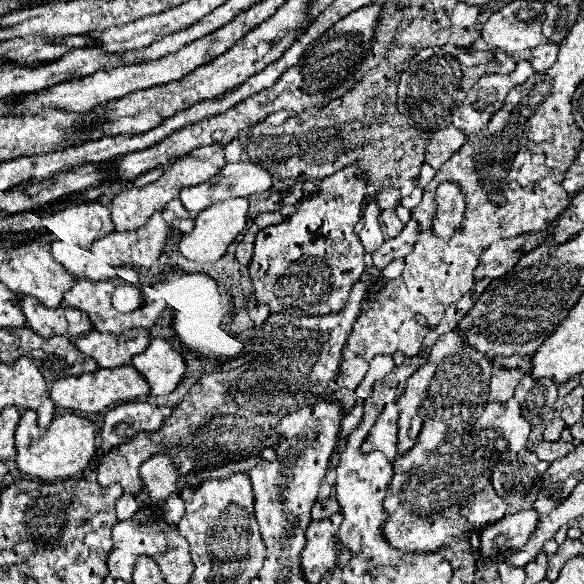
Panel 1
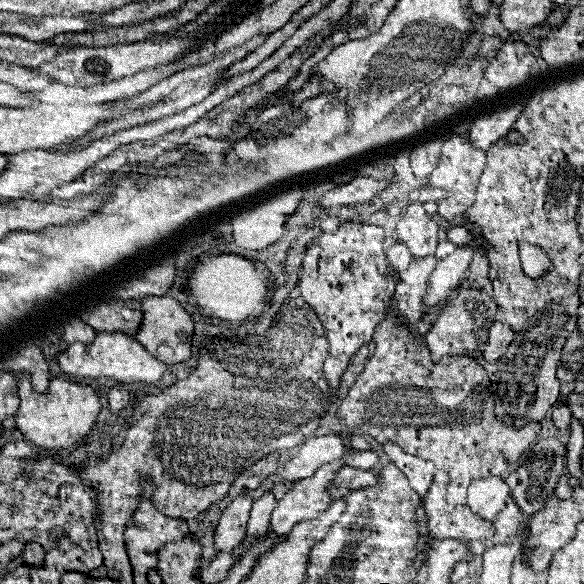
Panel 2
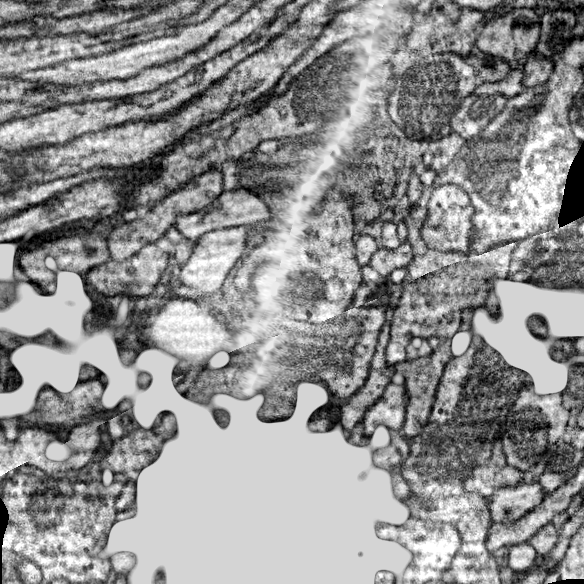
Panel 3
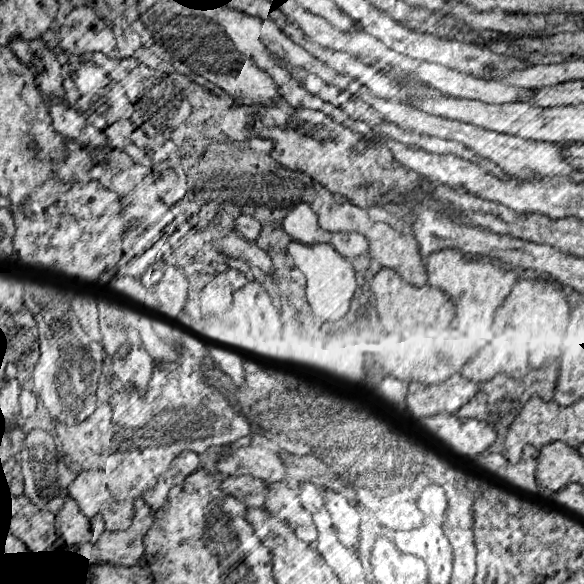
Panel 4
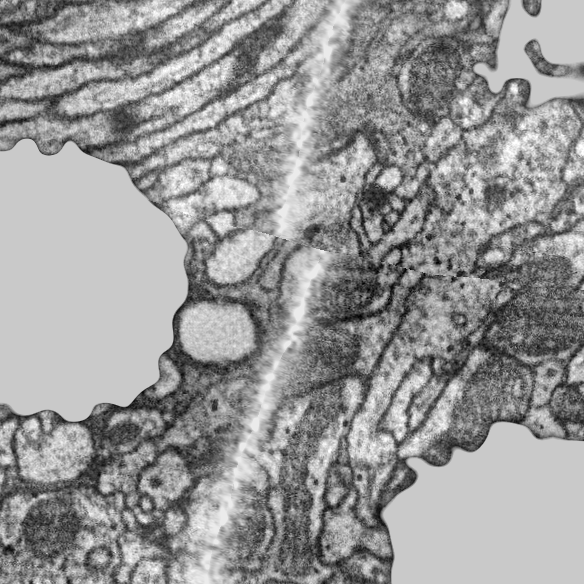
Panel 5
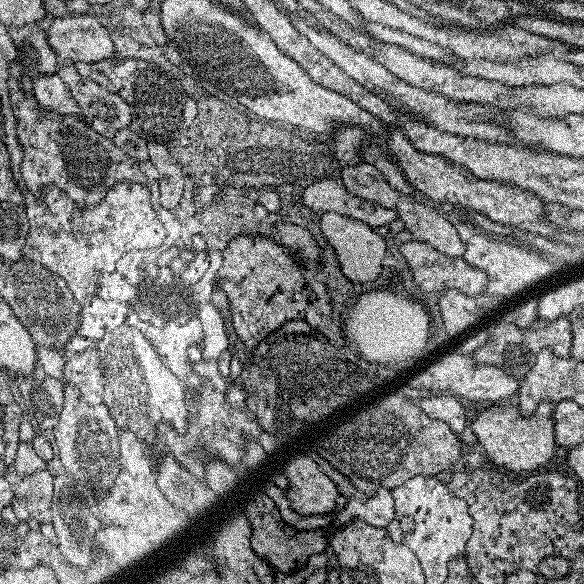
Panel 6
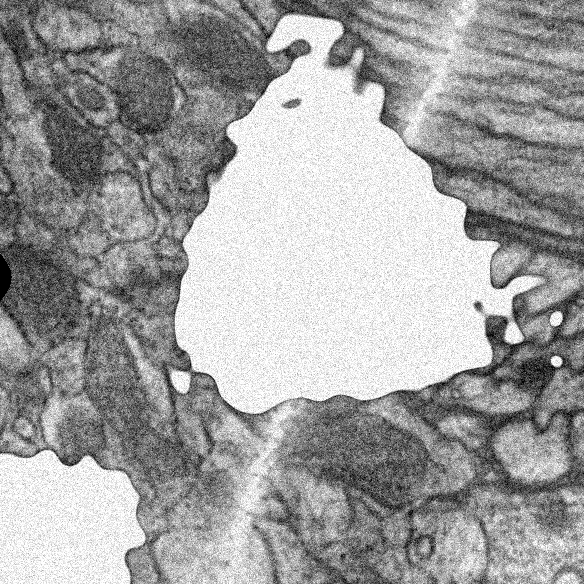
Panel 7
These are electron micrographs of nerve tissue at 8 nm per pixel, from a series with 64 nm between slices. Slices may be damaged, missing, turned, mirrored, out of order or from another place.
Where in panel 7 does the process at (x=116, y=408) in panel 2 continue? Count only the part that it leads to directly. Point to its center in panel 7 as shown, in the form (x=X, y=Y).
(x=463, y=426)

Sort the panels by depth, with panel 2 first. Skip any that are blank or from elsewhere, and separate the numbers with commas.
2, 4, 6, 7, 3, 1, 5

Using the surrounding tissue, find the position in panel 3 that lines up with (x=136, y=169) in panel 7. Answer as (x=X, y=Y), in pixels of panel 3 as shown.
(x=435, y=178)

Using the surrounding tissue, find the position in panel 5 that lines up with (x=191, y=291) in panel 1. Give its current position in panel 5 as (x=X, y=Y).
(x=224, y=315)

